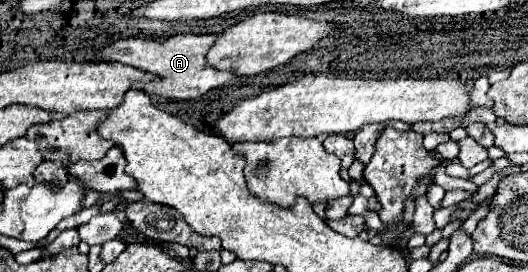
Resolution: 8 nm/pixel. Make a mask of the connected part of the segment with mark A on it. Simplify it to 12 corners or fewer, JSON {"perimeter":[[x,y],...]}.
{"perimeter":[[214,34],[128,38],[100,54],[162,78],[146,94],[196,100],[236,74],[206,64]]}

